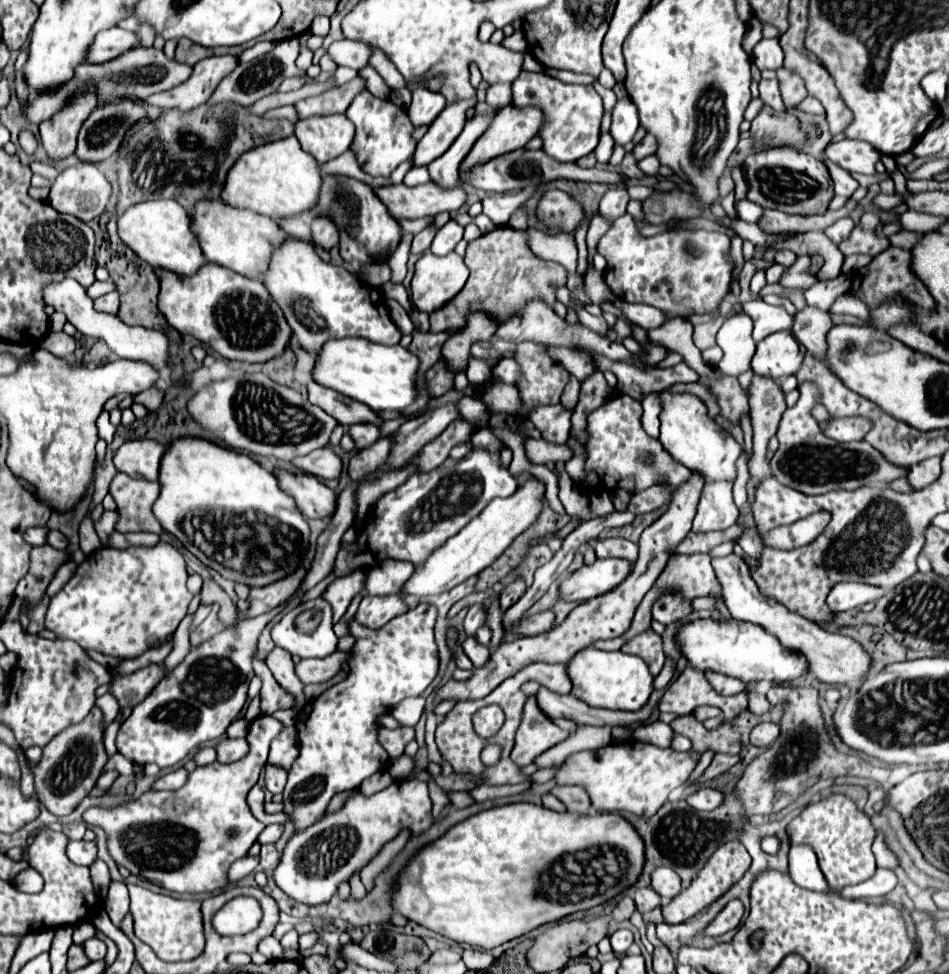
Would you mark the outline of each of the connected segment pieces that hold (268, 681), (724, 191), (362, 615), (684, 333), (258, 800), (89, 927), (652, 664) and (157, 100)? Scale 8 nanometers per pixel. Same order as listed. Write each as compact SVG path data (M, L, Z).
M254 657L254 673L262 677L262 691L260 691L260 699L262 699L262 713L272 715L278 709L290 709L294 705L292 695L288 695L288 691L284 691L276 679L272 677L270 669L266 667L264 661L258 661Z
M727 167L724 175L720 178L718 190L721 197L726 196L728 193L735 190L735 183L731 177L730 168Z
M364 595L354 619L364 627L380 629L390 619L394 619L396 615L402 615L404 611L406 611L406 605L400 597L394 597L394 595L386 595L386 597Z
M676 319L676 321L668 321L666 325L658 327L658 329L648 329L648 339L650 341L658 341L664 347L668 347L670 351L680 353L686 363L696 369L696 373L700 373L702 377L708 379L720 379L718 369L706 365L702 361L700 349L692 343L692 325L688 319Z
M258 784L254 785L254 787L250 789L248 793L248 805L250 805L252 815L254 815L258 821L262 821L264 825L270 825L270 823L280 823L280 825L284 825L284 823L288 823L288 819L286 819L282 813L268 815L268 813L264 811L264 797L264 790L263 788L258 787Z
M80 923L74 927L74 943L82 945L90 937L94 937L94 925L92 923Z
M652 631L634 637L632 641L628 641L622 647L622 651L630 653L630 655L642 657L654 677L660 673L660 669L664 667L664 661L666 661L664 651L662 651L662 637L656 635L656 633L652 633Z
M232 55L202 59L194 65L194 71L188 81L184 81L176 89L170 89L168 93L158 93L148 97L148 103L168 109L180 109L180 111L194 109L196 105L202 105L210 99L222 77L230 75L236 65L238 61Z

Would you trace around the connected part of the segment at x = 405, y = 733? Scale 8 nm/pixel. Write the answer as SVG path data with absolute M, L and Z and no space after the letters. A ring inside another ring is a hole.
M382 727L378 731L378 741L388 751L388 755L392 759L396 759L404 753L404 747L412 737L414 737L414 729L410 729L410 727L398 727L398 729L384 729Z

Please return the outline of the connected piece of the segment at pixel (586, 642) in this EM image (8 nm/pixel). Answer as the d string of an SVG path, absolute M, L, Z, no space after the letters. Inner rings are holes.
M692 473L692 477L678 485L672 491L672 503L666 509L666 513L654 521L640 537L640 557L634 563L630 575L612 591L584 601L580 603L568 617L566 621L562 621L560 625L556 625L552 631L536 635L536 637L518 637L514 641L506 641L504 645L500 645L488 659L488 663L480 669L472 669L472 677L468 681L448 681L446 685L442 685L438 689L438 699L440 701L474 701L474 699L482 699L486 697L492 689L496 689L504 679L516 675L520 669L524 669L526 665L532 663L568 663L578 651L582 651L584 647L590 647L592 643L600 641L600 639L614 639L620 637L622 633L628 631L634 611L640 605L640 601L644 599L644 595L652 589L654 581L658 579L658 575L662 573L662 569L666 567L666 561L670 559L670 551L690 533L692 529L692 521L696 515L696 505L700 499L700 491L704 487L704 477L700 473Z

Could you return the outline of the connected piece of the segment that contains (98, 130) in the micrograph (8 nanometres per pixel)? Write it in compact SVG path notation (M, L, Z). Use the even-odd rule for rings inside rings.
M124 101L114 107L96 109L82 125L76 155L82 161L98 163L118 151L126 129L144 117L144 109Z

